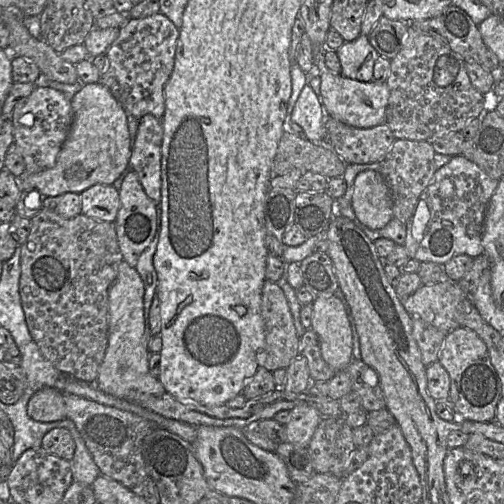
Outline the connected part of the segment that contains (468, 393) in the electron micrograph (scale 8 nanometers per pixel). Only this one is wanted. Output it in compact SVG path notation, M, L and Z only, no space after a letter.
M466 327L447 333L438 361L449 374L449 399L455 406L457 417L475 422L495 422L497 404L502 398L501 383L487 347L477 333Z

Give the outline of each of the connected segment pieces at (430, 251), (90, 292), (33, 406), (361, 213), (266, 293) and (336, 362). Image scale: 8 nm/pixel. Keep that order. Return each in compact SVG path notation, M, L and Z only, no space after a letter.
M462 155L452 156L450 161L437 169L431 182L421 194L430 212L425 229L415 237L411 221L406 223L405 248L410 258L419 262L434 262L444 266L452 257L466 254L472 258L484 253L482 231L489 201L498 180L487 175L477 164Z
M43 208L31 218L30 233L20 248L19 293L33 340L56 369L78 380L95 383L108 346L108 293L123 260L114 224L83 214L63 218Z
M43 387L29 400L28 415L40 422L53 422L66 418L63 393L53 387Z
M376 170L356 176L351 206L360 222L373 230L384 228L394 217L391 192Z
M265 280L261 309L265 322L265 342L257 354L258 365L271 372L280 368L287 369L293 358L300 353L300 338L297 335L288 301L277 283Z
M320 295L313 301L311 329L317 334L321 355L335 371L345 369L353 359L353 339L350 323L342 301L335 295Z

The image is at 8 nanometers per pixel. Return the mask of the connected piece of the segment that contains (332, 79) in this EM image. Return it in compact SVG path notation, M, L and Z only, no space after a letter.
M313 45L314 65L320 71L320 92L322 104L334 119L356 128L372 128L385 123L386 107L390 97L390 89L385 82L361 82L332 73L325 64L325 45Z

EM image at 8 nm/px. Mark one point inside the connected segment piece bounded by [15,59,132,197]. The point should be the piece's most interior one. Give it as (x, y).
(97, 150)

